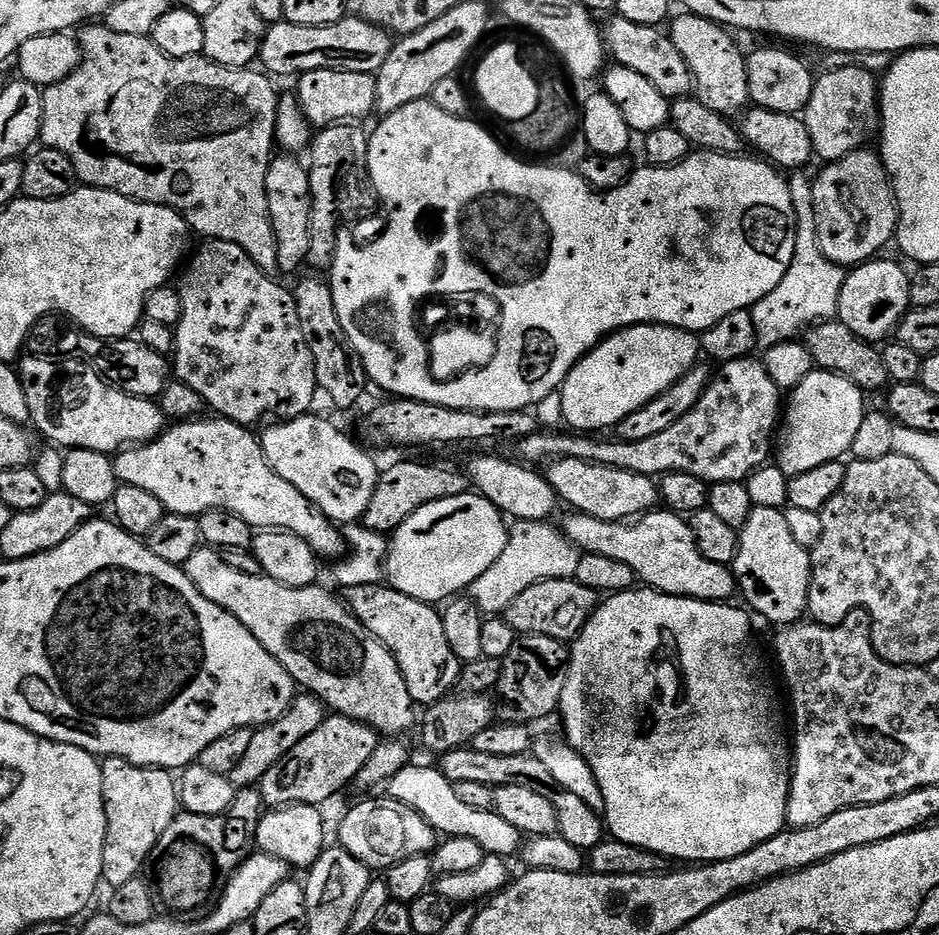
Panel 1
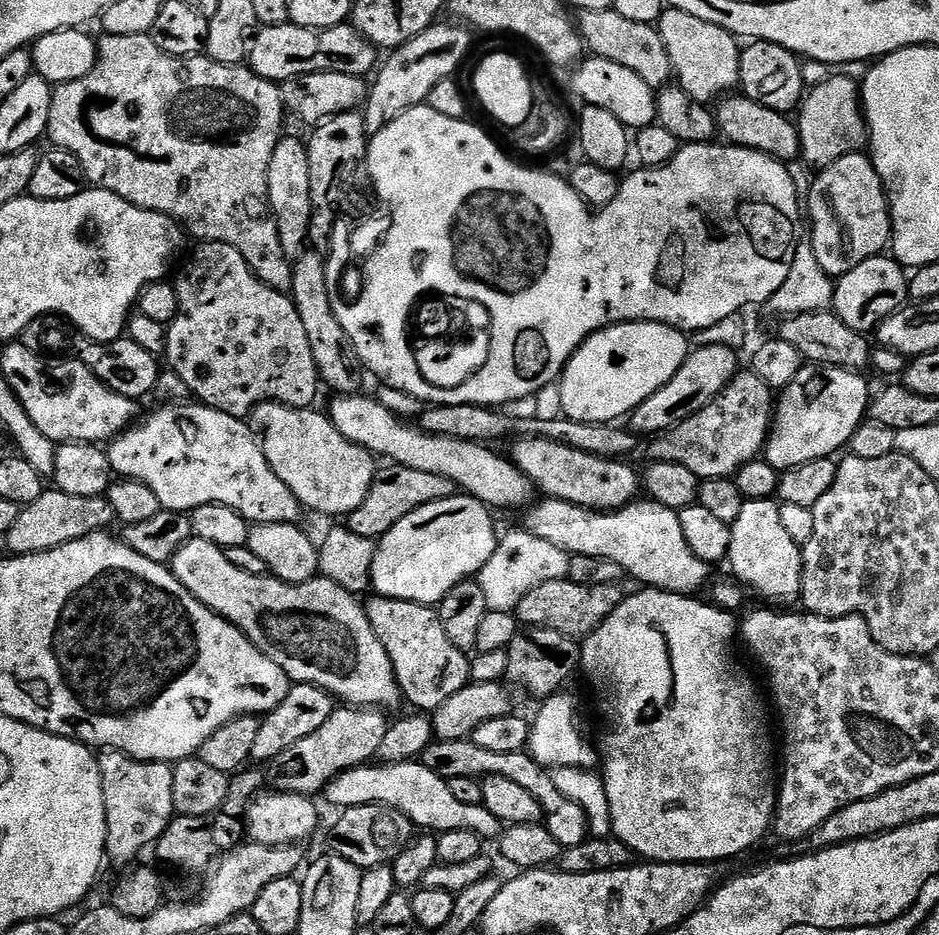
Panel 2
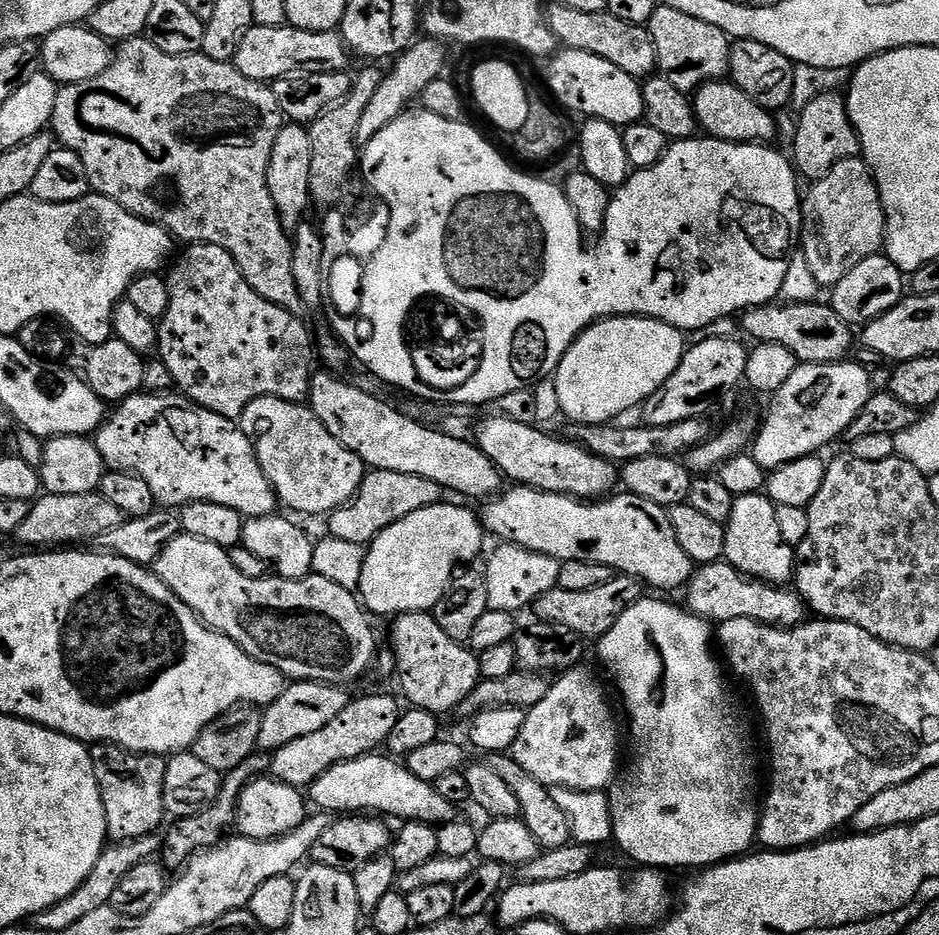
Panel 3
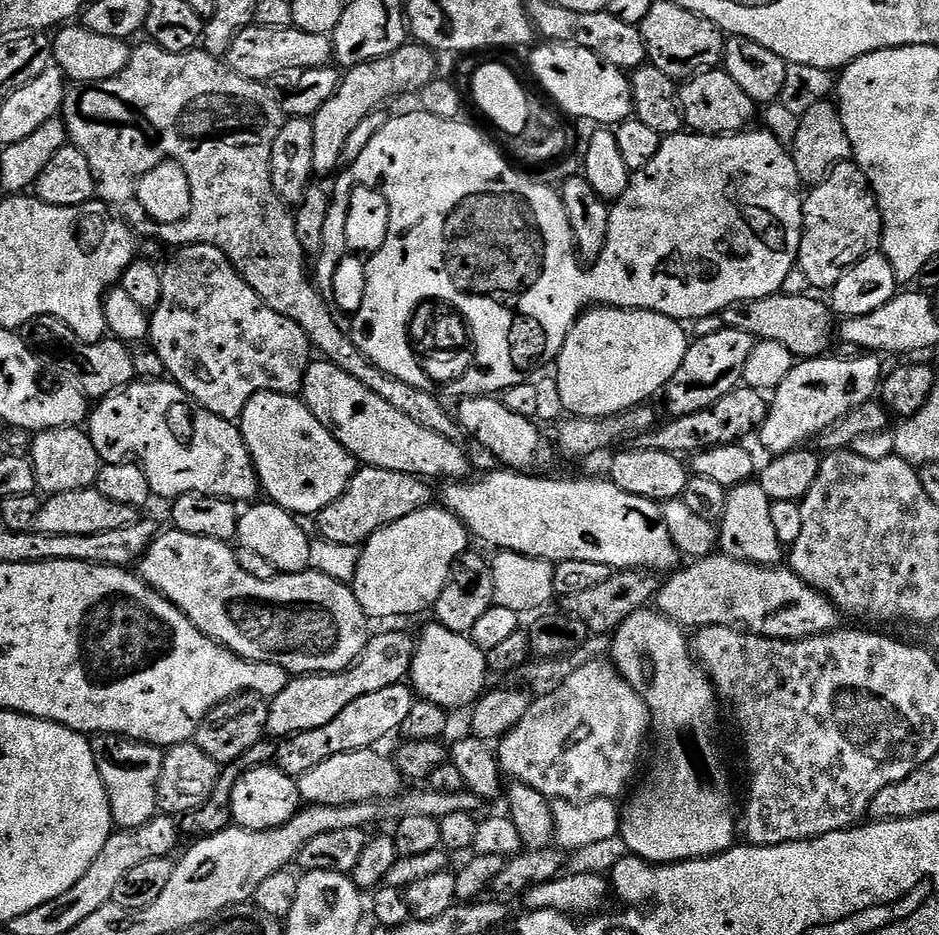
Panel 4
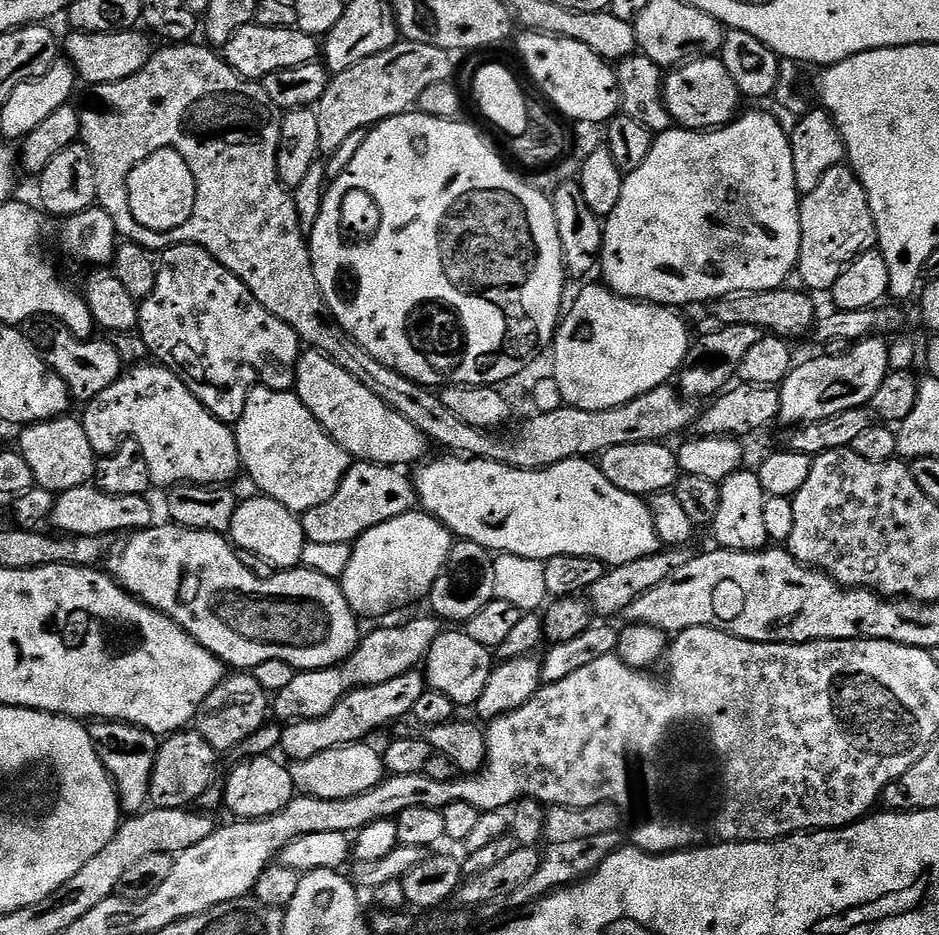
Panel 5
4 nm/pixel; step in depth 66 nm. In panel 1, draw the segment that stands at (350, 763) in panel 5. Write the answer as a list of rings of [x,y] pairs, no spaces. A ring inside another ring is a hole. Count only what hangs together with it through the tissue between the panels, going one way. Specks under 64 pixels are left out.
[[[406,767],[393,780],[388,781],[386,792],[393,796],[391,799],[397,805],[421,816],[441,837],[469,836],[478,842],[478,846],[482,846],[485,854],[505,858],[512,858],[515,852],[517,855],[521,847],[522,833],[514,830],[514,826],[510,826],[510,822],[503,820],[495,810],[474,810],[474,806],[466,806],[466,802],[454,794],[454,784],[440,773],[439,767]]]

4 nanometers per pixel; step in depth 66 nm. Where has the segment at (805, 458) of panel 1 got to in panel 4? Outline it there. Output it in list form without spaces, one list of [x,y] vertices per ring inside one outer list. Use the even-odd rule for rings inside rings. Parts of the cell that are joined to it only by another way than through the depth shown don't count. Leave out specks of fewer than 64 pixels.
[[[876,354],[853,356],[856,356],[853,360],[812,358],[807,362],[793,363],[790,374],[786,374],[786,382],[782,382],[782,386],[778,386],[771,397],[768,416],[758,429],[760,444],[768,454],[781,456],[796,451],[807,445],[810,438],[819,436],[850,414],[850,410],[877,395],[882,379],[881,357]]]

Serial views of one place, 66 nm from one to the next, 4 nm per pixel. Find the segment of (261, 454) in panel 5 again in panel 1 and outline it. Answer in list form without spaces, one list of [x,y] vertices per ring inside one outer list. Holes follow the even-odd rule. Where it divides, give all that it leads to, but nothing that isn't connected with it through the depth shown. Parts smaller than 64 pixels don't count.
[[[309,414],[293,420],[269,423],[264,436],[259,437],[264,448],[264,461],[281,478],[290,482],[290,486],[297,488],[311,502],[312,507],[319,508],[329,520],[340,526],[357,523],[363,517],[366,506],[370,506],[370,498],[374,498],[378,467],[376,468],[375,462],[346,433],[339,432],[330,421],[316,415]]]

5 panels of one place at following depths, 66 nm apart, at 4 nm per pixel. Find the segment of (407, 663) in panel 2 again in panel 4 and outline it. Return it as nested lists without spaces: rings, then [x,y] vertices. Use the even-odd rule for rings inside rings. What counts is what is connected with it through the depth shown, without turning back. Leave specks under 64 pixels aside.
[[[429,622],[415,637],[416,657],[412,660],[410,687],[419,699],[429,700],[449,710],[471,709],[489,687],[488,654],[465,633],[451,632],[446,626]]]

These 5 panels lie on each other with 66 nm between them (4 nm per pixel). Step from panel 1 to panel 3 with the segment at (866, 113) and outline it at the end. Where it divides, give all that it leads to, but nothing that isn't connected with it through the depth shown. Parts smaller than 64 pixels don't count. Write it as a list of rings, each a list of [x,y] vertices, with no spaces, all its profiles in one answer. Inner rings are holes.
[[[820,92],[800,112],[790,159],[799,175],[808,182],[820,180],[838,162],[861,155],[860,139],[848,117],[845,97],[836,92]]]

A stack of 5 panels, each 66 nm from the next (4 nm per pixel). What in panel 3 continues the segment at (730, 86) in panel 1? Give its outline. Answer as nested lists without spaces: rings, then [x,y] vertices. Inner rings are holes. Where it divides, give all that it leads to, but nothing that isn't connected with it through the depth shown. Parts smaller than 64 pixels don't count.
[[[658,6],[646,27],[654,42],[659,75],[667,78],[670,86],[692,94],[700,85],[729,75],[730,37],[718,26],[710,26],[710,22],[702,22],[702,18],[682,14],[682,10],[677,8]]]

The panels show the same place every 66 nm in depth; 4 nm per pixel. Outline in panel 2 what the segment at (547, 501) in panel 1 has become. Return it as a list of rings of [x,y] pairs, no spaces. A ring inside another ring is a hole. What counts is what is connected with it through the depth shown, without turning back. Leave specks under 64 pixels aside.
[[[363,396],[335,397],[328,409],[332,424],[352,444],[367,449],[377,457],[390,458],[389,461],[406,466],[407,469],[422,470],[425,474],[440,474],[461,493],[478,498],[478,502],[482,502],[489,510],[523,509],[533,503],[534,489],[530,478],[522,474],[507,455],[495,456],[488,449],[491,447],[484,442],[455,440],[451,436],[431,436],[419,427],[410,428],[384,405]]]

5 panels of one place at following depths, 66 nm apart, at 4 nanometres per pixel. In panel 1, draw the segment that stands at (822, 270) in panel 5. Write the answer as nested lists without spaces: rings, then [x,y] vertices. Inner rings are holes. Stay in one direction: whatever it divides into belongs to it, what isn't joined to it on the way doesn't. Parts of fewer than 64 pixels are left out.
[[[861,150],[852,152],[846,158],[834,160],[823,165],[824,169],[815,174],[811,181],[813,188],[814,215],[817,223],[817,244],[822,254],[832,264],[851,270],[857,264],[867,264],[879,257],[887,244],[893,243],[896,235],[896,195],[892,193],[892,182],[884,162],[875,151]]]

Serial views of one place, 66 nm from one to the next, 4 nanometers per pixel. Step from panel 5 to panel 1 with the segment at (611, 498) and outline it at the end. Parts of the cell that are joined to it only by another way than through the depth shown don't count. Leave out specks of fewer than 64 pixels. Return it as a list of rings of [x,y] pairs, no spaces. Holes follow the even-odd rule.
[[[653,510],[637,519],[635,522],[606,522],[605,520],[595,520],[589,516],[582,516],[579,514],[572,514],[572,517],[565,522],[562,527],[563,535],[567,536],[571,543],[575,544],[580,549],[581,553],[591,554],[594,556],[605,556],[612,558],[614,562],[626,562],[626,566],[630,566],[630,570],[634,570],[637,581],[643,582],[647,587],[655,588],[658,592],[665,592],[667,596],[685,596],[691,600],[711,600],[713,602],[728,602],[733,598],[732,595],[737,595],[738,585],[736,583],[736,573],[732,571],[727,564],[719,564],[718,562],[710,562],[708,558],[703,556],[700,551],[696,549],[696,540],[693,538],[691,523],[685,517],[667,510]]]

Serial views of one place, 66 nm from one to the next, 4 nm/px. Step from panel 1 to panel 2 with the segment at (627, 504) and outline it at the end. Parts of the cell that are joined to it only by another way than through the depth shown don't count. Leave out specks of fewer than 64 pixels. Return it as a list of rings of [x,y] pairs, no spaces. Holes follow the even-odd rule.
[[[520,438],[510,451],[510,459],[522,474],[530,478],[533,489],[550,500],[561,500],[579,508],[597,512],[615,512],[637,499],[642,480],[624,460],[607,460],[594,454],[579,452],[553,440]]]

